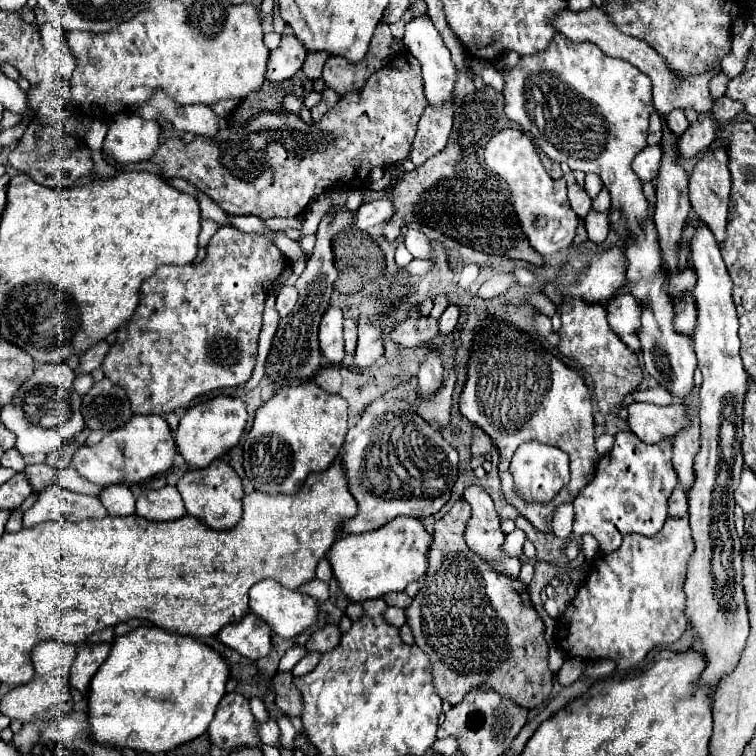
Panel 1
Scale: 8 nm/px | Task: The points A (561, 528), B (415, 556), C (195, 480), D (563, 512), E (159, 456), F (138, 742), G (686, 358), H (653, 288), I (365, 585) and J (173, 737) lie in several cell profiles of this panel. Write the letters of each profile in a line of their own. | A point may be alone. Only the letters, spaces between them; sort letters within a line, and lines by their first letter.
A D
B I
C
E
F J
G H

